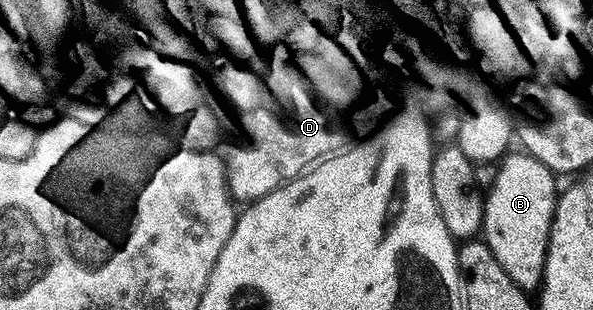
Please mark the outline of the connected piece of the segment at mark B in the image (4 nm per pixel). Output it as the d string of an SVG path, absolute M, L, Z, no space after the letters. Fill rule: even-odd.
M507 153L501 159L498 175L492 188L485 191L480 234L488 244L488 248L492 248L492 256L496 256L496 260L500 260L500 268L504 268L504 272L508 272L508 276L512 276L512 280L521 290L534 292L542 285L542 273L548 252L548 236L554 219L556 175L544 164L540 164L540 160L536 160L531 154L514 153Z

